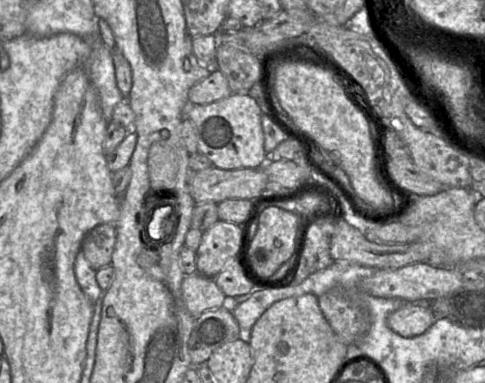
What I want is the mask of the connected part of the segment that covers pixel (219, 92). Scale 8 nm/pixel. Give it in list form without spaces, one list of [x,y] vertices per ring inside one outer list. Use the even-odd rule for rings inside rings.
[[[219,69],[197,82],[188,93],[189,103],[203,105],[227,98],[232,94],[228,81]]]

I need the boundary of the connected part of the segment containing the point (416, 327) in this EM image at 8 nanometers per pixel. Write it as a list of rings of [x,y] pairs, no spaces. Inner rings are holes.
[[[405,304],[387,318],[389,328],[405,338],[424,334],[436,317],[429,306]]]

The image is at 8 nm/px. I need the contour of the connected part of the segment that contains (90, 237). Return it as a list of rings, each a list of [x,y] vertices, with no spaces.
[[[100,224],[93,228],[83,239],[81,251],[94,270],[111,265],[116,244],[114,224]]]

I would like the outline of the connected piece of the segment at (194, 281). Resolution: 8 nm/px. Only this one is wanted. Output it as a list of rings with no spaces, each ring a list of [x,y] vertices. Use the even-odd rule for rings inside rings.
[[[197,272],[183,278],[182,298],[194,318],[223,307],[225,297],[214,278],[205,278]]]

